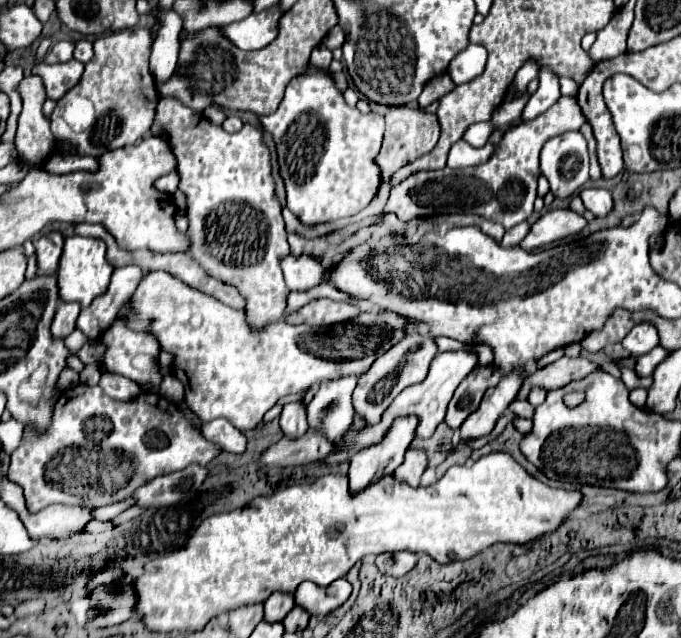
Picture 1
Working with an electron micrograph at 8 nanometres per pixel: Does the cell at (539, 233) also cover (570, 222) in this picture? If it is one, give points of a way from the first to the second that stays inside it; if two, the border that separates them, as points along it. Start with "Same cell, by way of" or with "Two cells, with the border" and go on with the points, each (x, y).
Same cell, by way of (555, 229)

